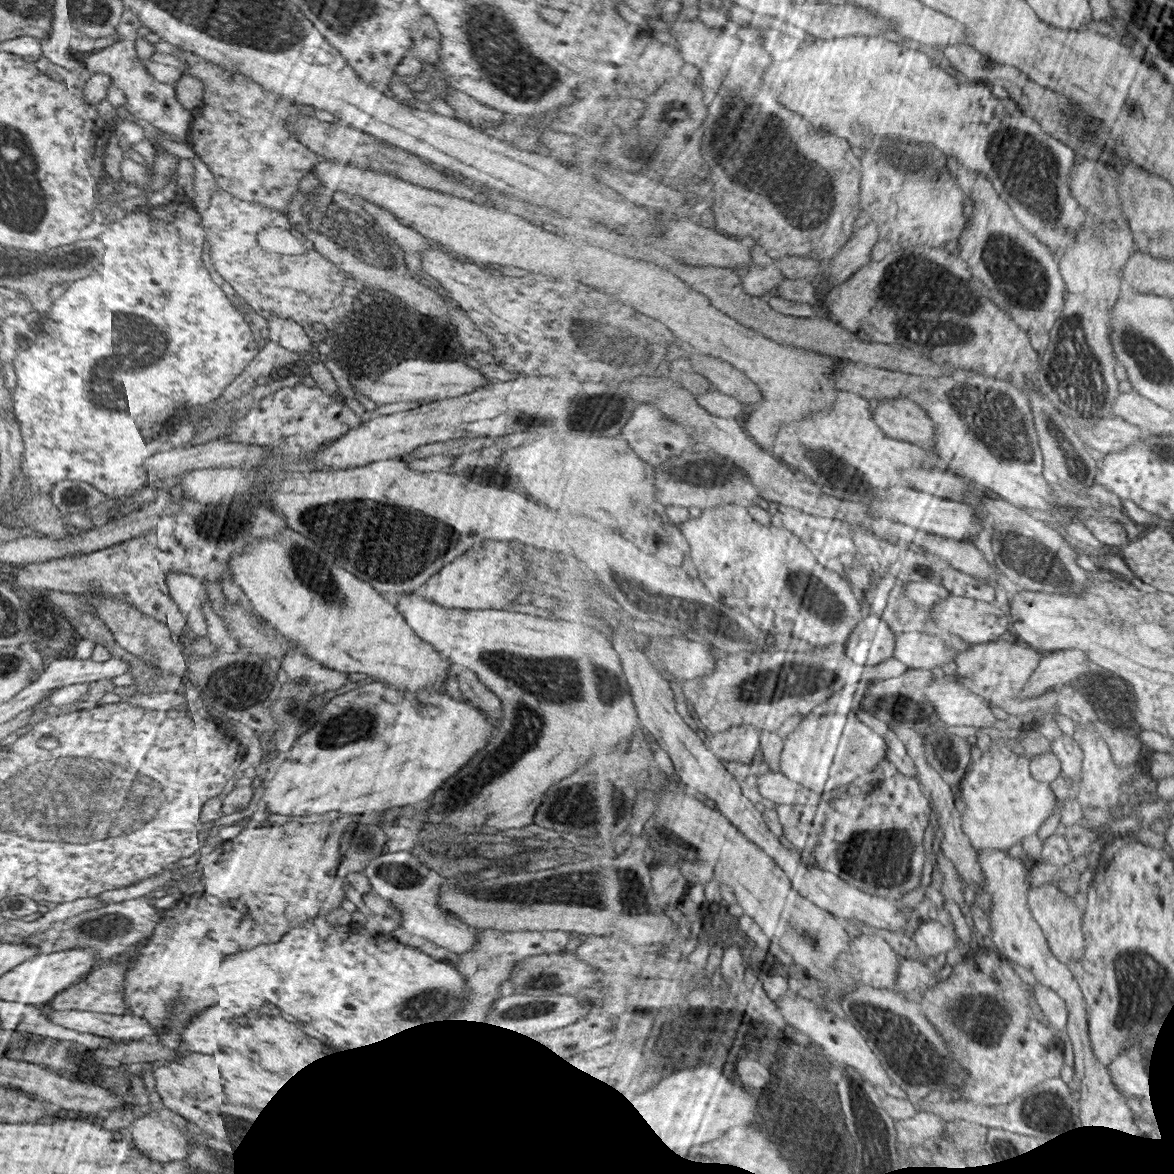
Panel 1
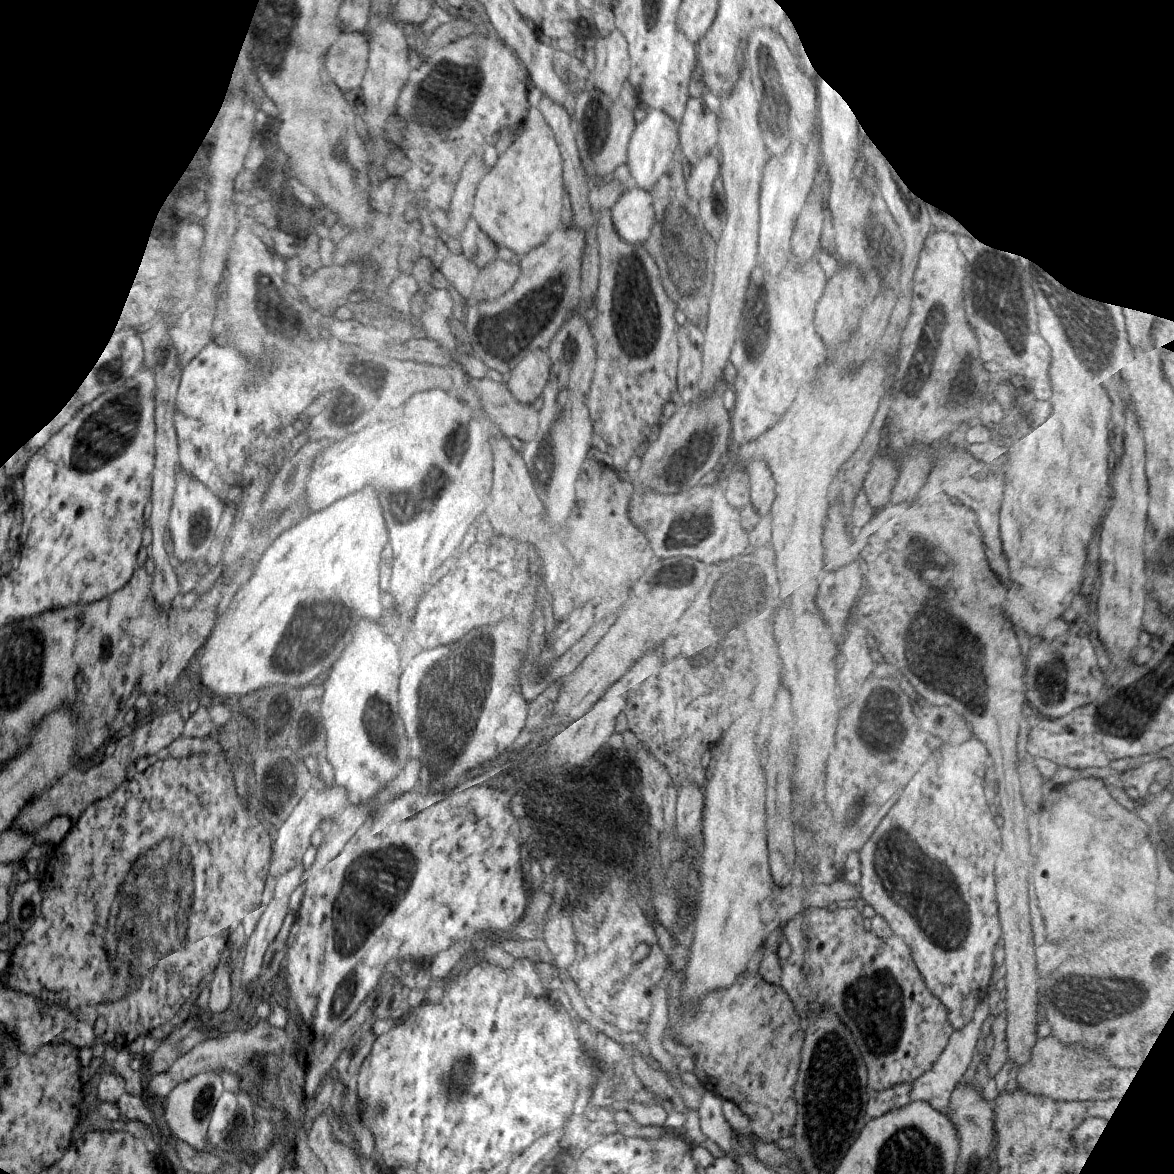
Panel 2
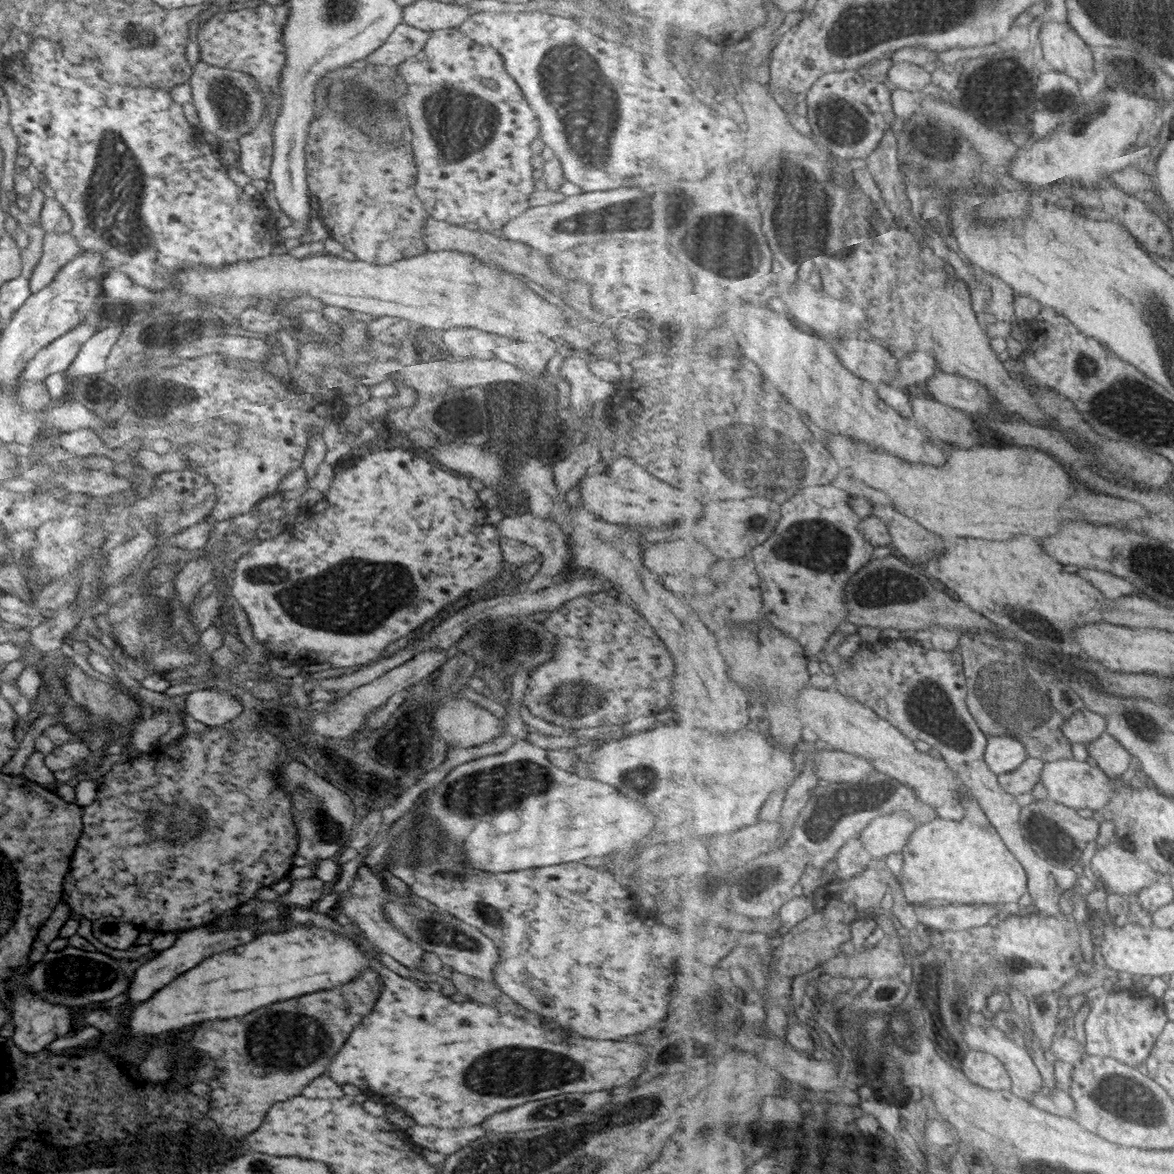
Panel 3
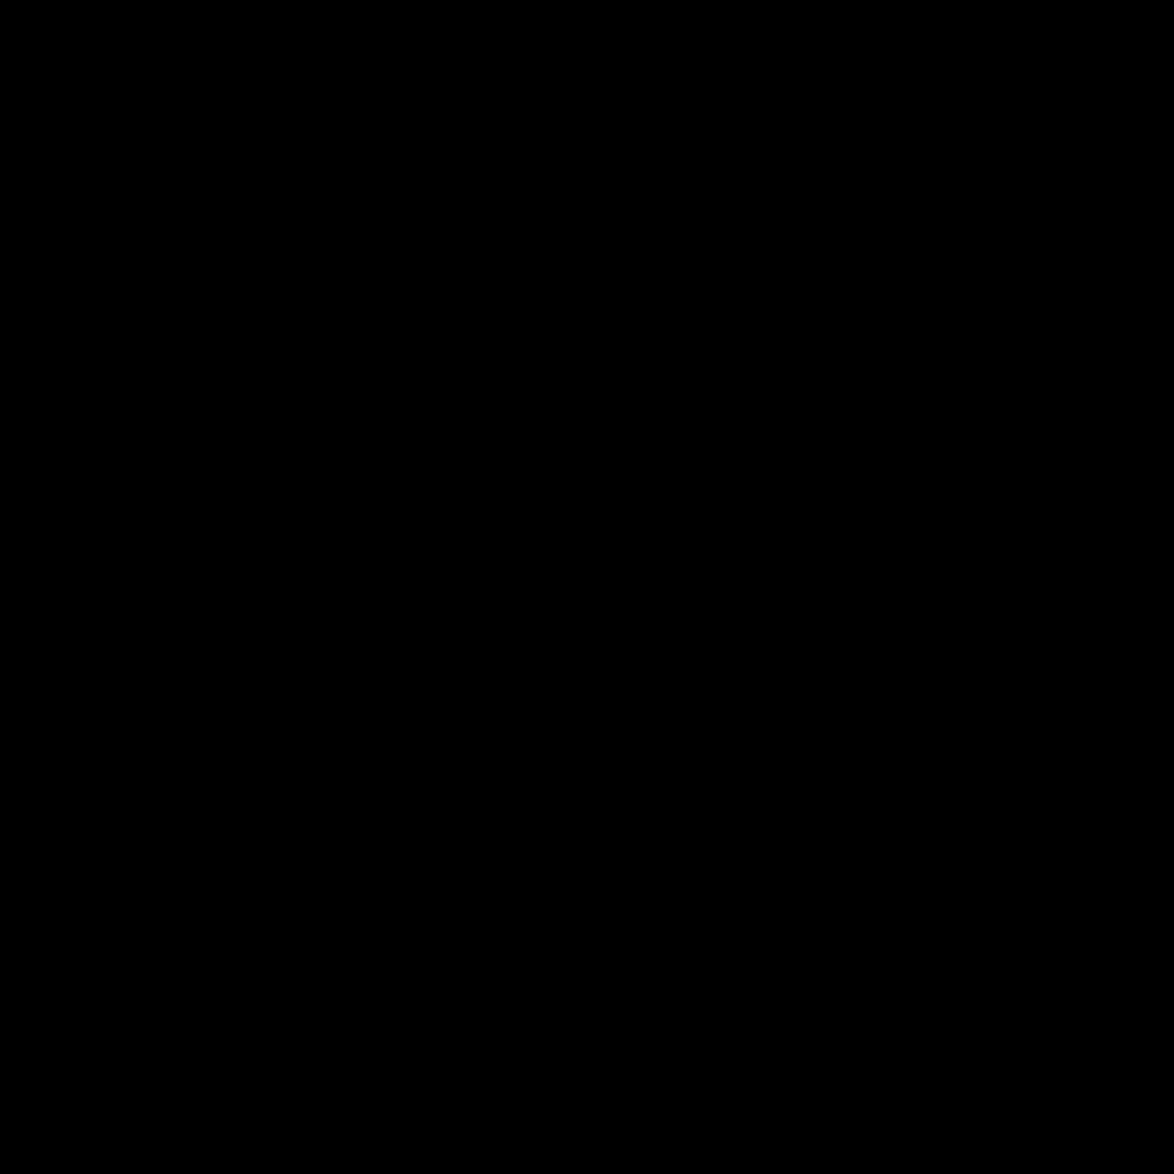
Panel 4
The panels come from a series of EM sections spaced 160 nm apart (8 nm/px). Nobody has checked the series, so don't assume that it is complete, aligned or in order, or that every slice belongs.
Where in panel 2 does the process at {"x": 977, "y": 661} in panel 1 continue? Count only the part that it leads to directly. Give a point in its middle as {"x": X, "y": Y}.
{"x": 663, "y": 56}

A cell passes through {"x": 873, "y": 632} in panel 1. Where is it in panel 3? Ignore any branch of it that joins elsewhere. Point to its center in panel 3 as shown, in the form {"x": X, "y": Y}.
{"x": 1006, "y": 754}

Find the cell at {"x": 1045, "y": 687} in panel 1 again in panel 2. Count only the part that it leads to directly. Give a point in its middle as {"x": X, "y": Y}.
{"x": 698, "y": 8}

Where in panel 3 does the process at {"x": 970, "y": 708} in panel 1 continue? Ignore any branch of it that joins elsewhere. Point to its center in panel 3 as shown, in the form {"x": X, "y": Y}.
{"x": 1125, "y": 873}

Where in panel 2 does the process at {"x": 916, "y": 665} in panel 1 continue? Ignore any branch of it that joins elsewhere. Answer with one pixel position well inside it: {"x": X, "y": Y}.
{"x": 655, "y": 139}

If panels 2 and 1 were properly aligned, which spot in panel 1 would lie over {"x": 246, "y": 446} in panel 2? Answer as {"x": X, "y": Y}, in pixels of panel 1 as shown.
{"x": 493, "y": 865}

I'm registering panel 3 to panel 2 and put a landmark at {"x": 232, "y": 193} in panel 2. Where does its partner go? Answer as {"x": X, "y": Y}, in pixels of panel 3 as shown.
{"x": 815, "y": 1092}

